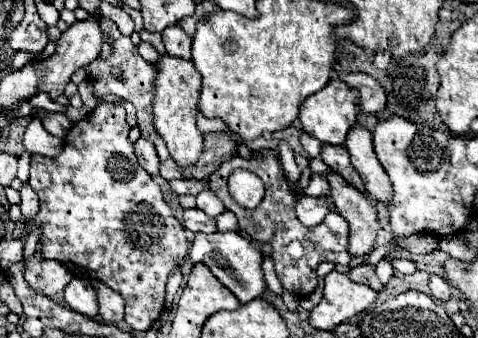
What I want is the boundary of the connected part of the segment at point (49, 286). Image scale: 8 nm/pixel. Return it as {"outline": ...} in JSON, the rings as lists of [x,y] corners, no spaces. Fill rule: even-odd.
{"outline":[[[33,256],[25,260],[25,280],[39,294],[57,294],[69,284],[73,274],[57,260],[41,260]]]}

